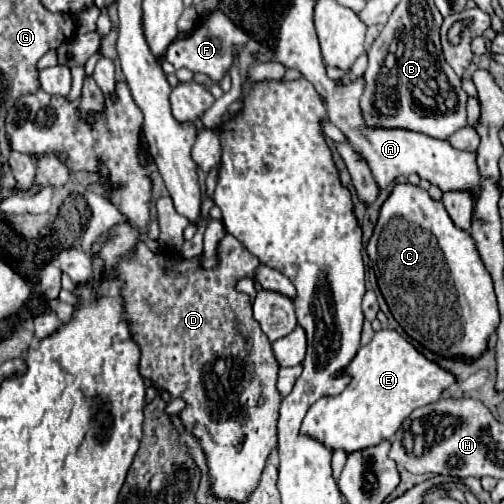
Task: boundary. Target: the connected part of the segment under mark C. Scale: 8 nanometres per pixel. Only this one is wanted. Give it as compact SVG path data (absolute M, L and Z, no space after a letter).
M409 182L397 184L393 188L391 196L379 210L373 236L367 244L367 254L371 258L379 290L387 300L391 314L413 340L441 356L477 358L487 350L491 332L499 324L491 276L473 244L473 238L465 230L457 228L453 220L449 220L445 206L433 200L427 190Z

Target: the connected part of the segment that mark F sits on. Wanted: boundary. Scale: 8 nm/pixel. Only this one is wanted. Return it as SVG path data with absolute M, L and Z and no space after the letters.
M213 10L205 16L205 20L195 28L195 32L191 32L185 38L177 38L165 52L165 56L161 58L161 66L165 74L173 74L175 70L189 68L191 72L201 72L207 74L213 82L219 82L223 78L223 74L231 68L233 56L231 56L231 48L239 46L243 48L243 44L249 40L249 36L237 28L221 10Z

